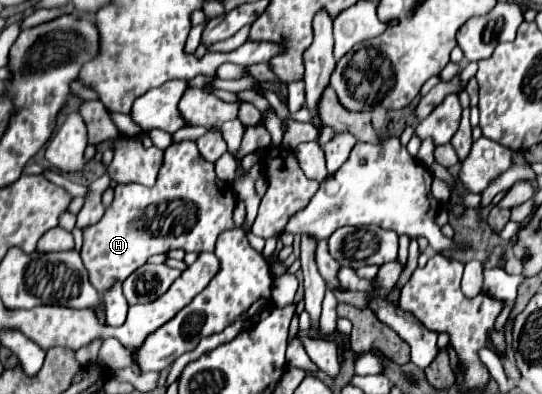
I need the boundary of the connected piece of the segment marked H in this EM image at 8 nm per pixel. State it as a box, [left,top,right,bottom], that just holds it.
[81,141,237,297]

